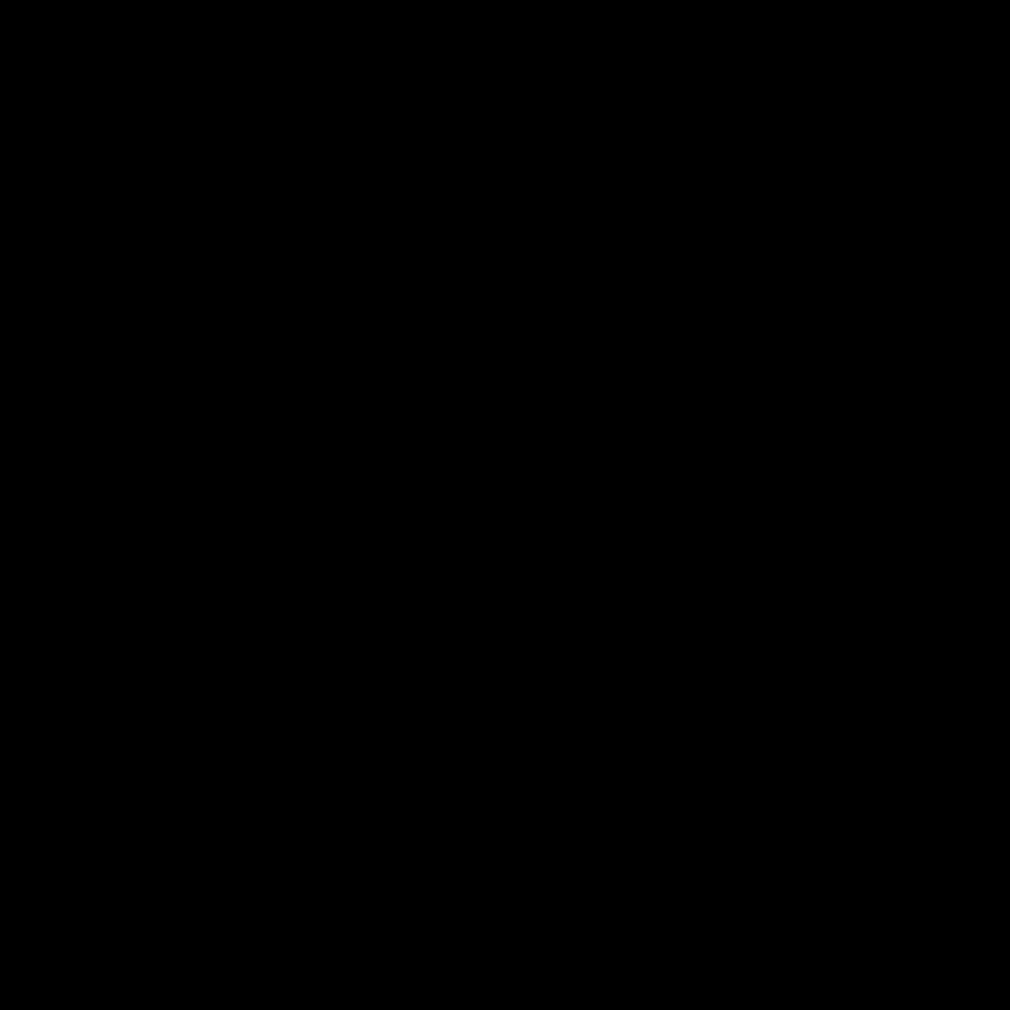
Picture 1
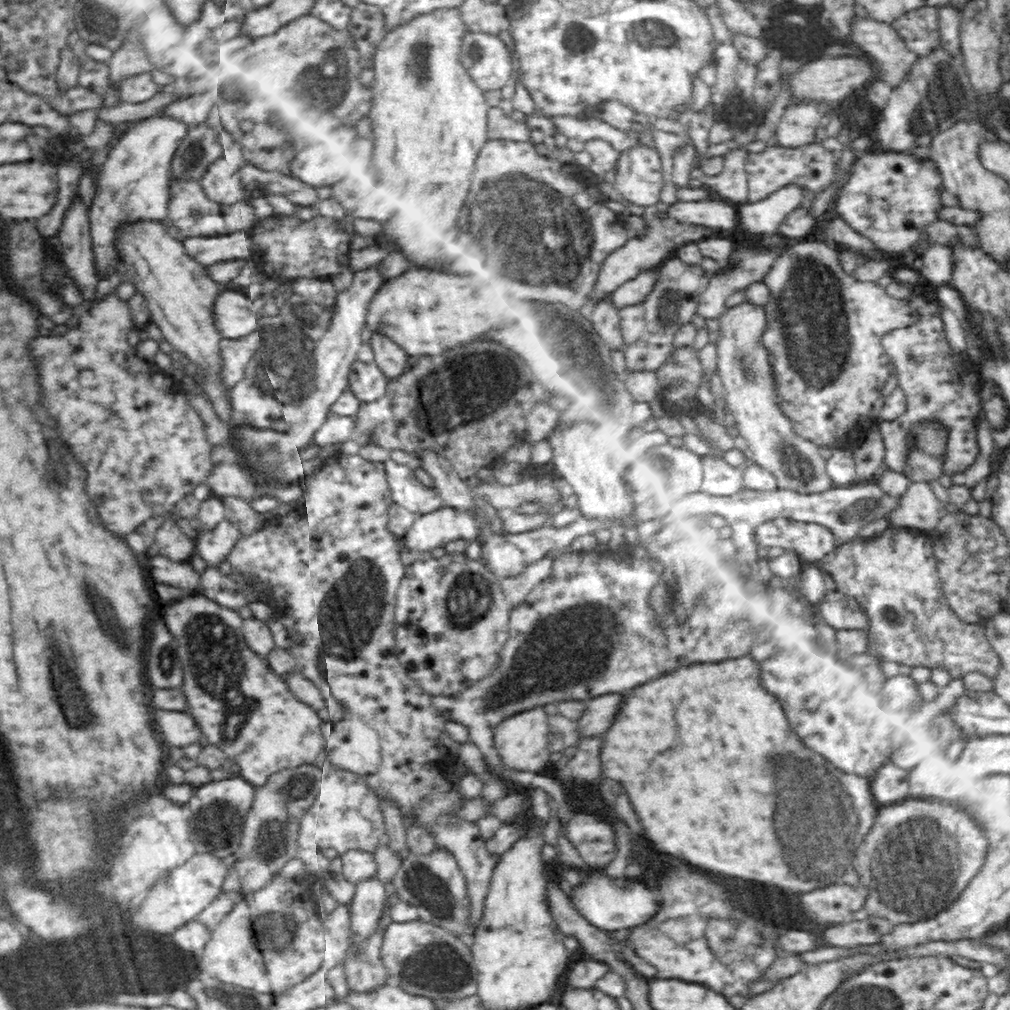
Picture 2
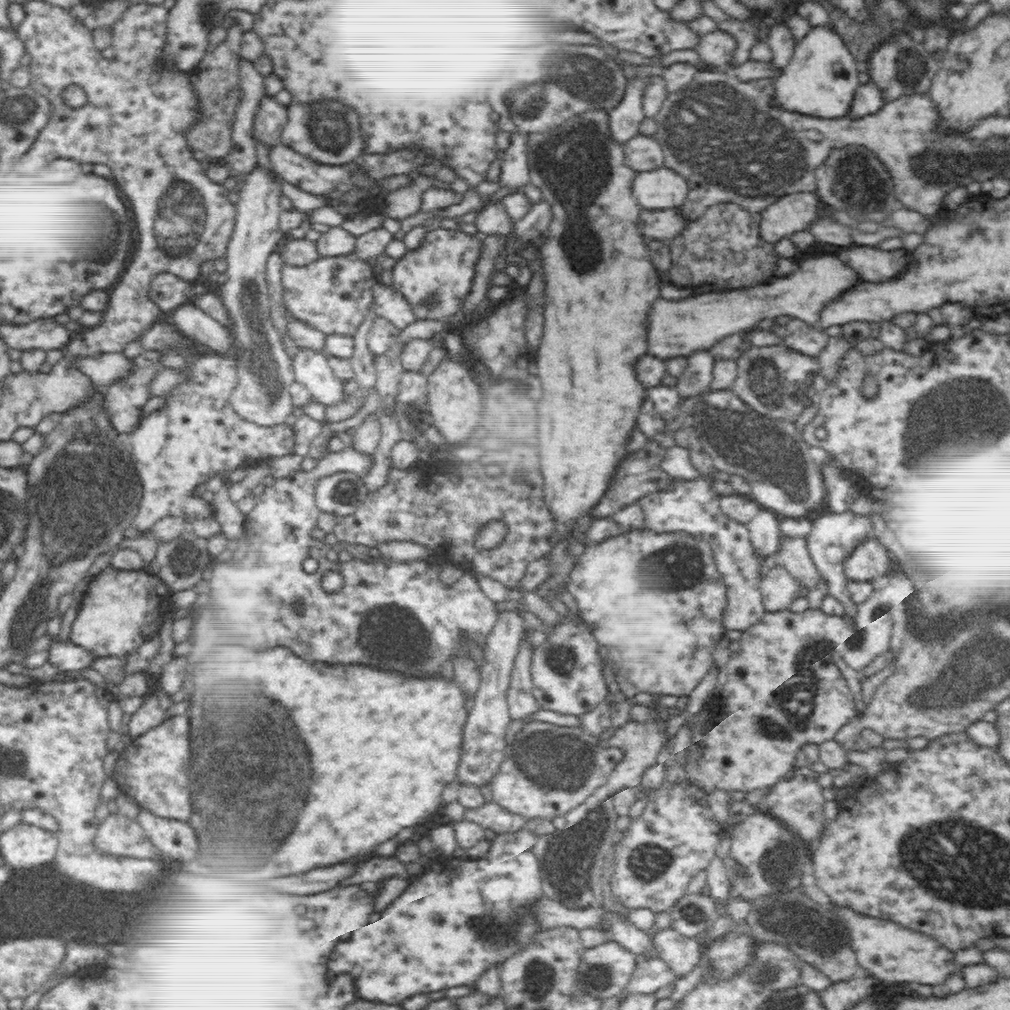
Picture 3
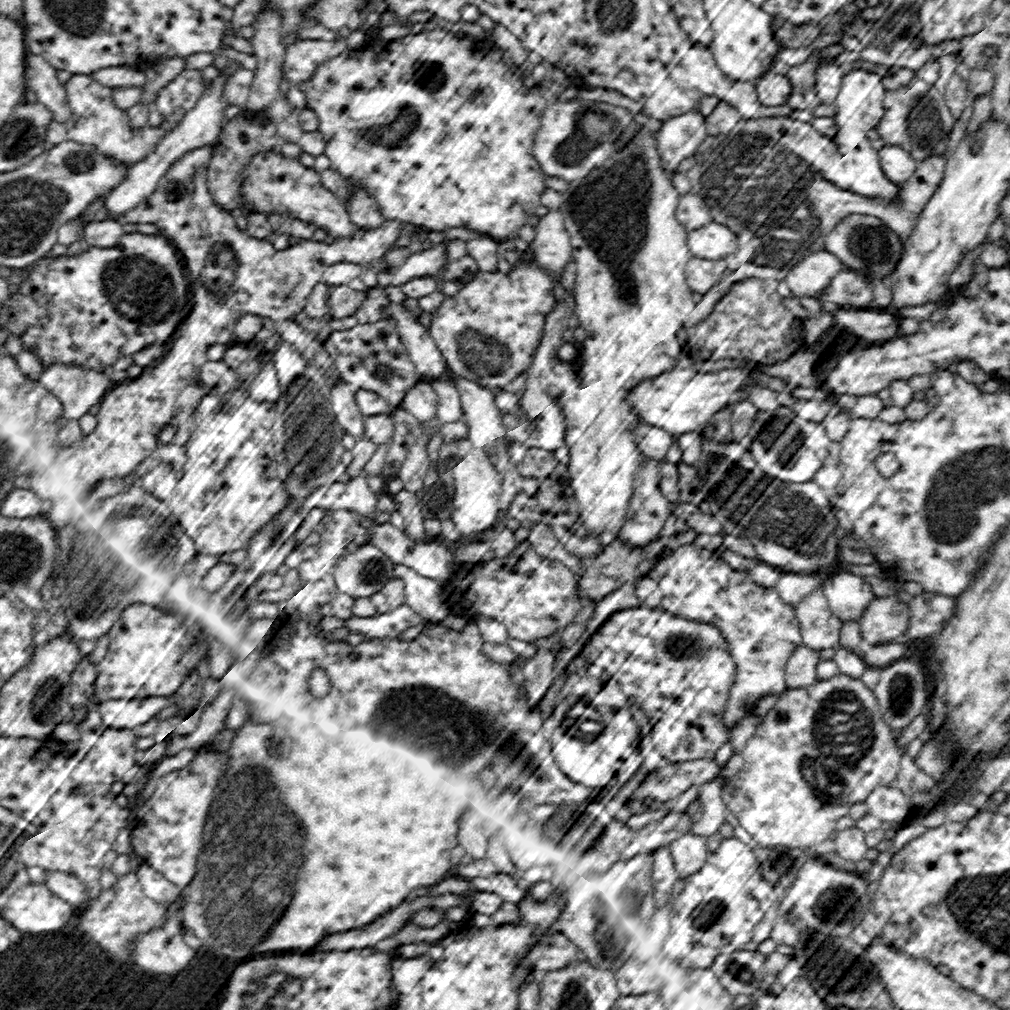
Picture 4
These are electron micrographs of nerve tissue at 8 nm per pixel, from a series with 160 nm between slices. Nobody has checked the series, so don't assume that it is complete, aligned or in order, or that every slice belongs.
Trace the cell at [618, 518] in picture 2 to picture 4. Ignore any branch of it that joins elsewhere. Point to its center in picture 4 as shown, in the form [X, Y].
[476, 494]

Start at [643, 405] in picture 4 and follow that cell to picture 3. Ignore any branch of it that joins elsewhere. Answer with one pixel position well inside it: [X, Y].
[675, 329]

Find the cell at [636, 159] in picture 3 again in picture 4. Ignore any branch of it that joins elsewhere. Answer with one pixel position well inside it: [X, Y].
[692, 214]

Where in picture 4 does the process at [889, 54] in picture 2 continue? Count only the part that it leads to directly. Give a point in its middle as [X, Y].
[303, 57]

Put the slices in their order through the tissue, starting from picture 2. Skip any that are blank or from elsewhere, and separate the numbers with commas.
2, 4, 3

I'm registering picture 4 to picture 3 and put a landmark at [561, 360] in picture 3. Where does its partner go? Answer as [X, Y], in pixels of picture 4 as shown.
[579, 440]

